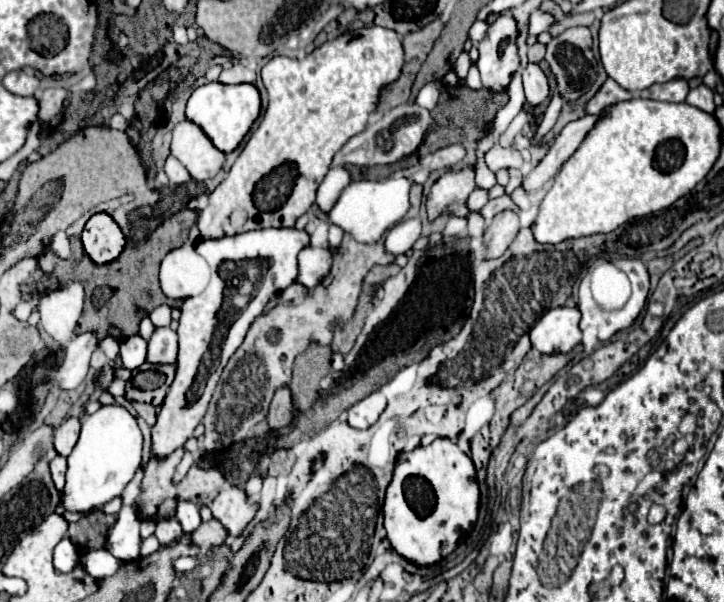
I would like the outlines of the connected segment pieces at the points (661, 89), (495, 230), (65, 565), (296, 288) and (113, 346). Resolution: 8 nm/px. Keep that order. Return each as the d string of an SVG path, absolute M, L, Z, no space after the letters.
M682 78L664 82L664 84L654 84L646 90L640 92L642 98L650 98L650 100L666 100L666 102L684 102L688 96L690 88L688 82Z
M504 210L496 214L484 232L484 240L490 244L490 252L486 258L502 256L504 250L510 246L510 242L516 238L518 230L520 230L520 220L516 212Z
M64 536L54 548L54 568L60 572L70 572L78 564L78 554L68 536Z
M294 282L294 284L290 284L290 286L280 294L280 298L282 298L284 304L288 304L288 302L292 302L292 300L300 300L300 298L304 298L306 294L308 294L308 288L302 286L300 282Z
M106 336L104 340L100 340L100 348L104 350L104 354L108 358L118 358L118 340L112 336Z

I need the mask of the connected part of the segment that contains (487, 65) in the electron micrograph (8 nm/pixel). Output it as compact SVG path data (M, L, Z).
M504 12L494 24L490 24L486 36L478 42L478 70L486 90L504 92L512 76L520 70L516 38L516 20L510 12Z

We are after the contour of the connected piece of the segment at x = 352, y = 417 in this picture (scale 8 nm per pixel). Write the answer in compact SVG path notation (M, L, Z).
M372 392L364 400L348 408L348 424L360 430L370 428L380 418L384 408L386 408L386 396L382 392Z

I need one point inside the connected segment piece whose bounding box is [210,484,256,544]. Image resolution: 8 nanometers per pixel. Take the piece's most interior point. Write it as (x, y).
(230, 506)

